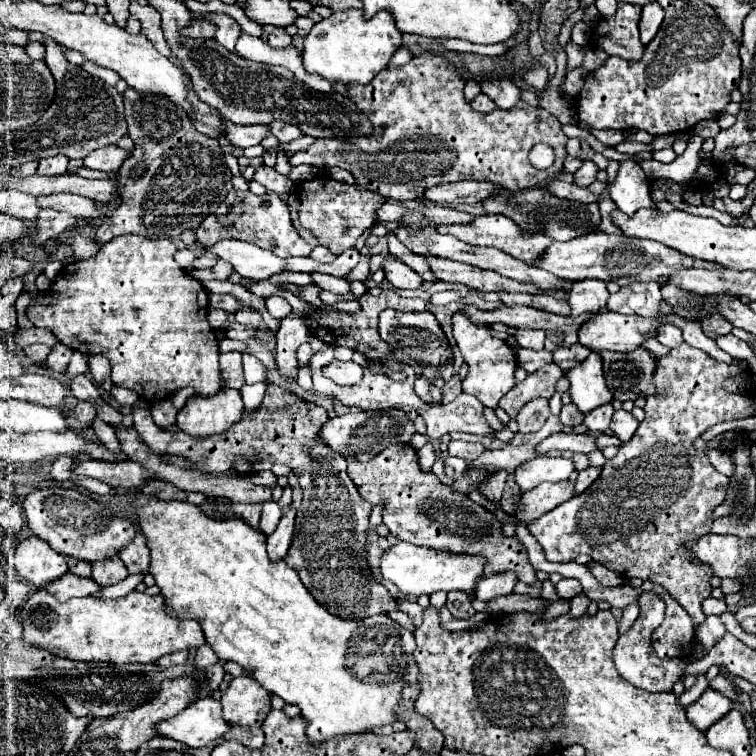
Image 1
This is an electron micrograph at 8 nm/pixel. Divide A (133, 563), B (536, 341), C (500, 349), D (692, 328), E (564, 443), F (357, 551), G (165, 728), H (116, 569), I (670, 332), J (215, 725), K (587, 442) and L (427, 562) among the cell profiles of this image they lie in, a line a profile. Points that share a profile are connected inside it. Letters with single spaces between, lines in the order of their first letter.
A
B
C
D
E K
F
G J
H
I
L

